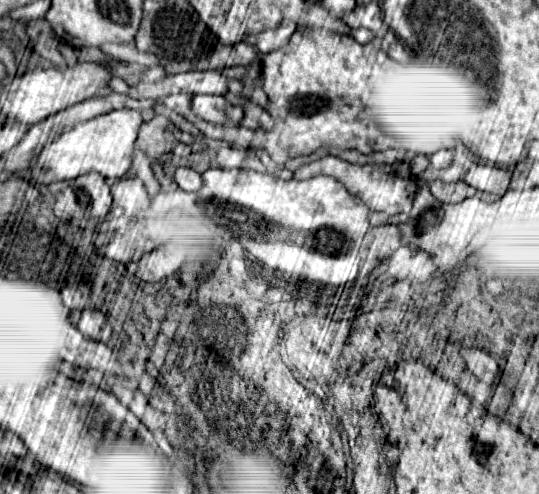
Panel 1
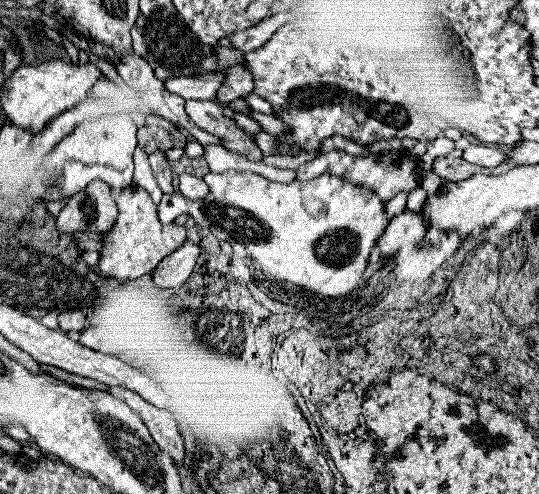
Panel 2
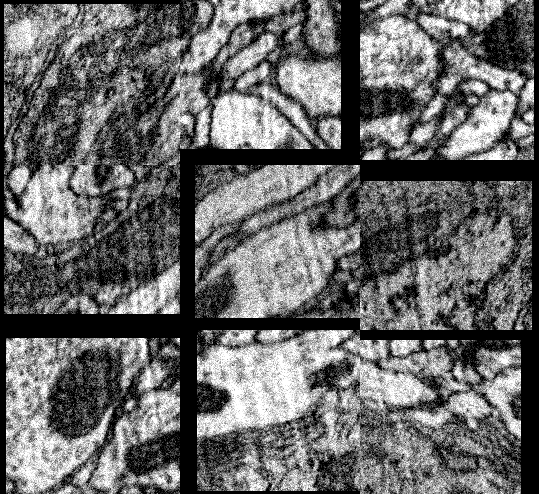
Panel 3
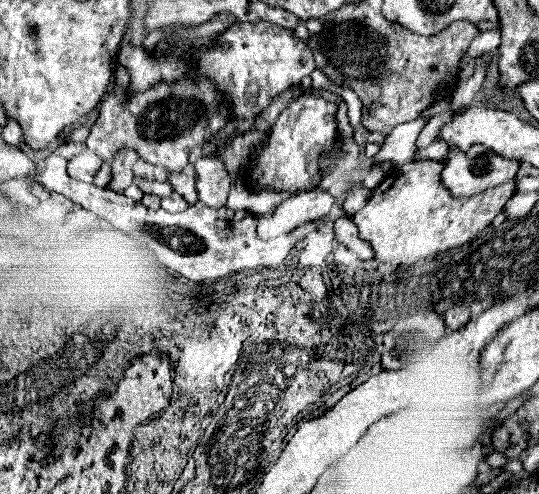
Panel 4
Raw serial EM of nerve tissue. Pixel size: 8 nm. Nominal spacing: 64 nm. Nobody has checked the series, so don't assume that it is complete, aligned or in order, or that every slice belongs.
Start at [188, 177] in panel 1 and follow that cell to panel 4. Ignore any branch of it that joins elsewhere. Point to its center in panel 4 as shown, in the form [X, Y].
[310, 205]

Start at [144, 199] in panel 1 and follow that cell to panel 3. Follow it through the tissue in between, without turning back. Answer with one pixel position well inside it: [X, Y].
[54, 216]

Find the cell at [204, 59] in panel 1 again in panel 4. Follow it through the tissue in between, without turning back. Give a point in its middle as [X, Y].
[400, 73]

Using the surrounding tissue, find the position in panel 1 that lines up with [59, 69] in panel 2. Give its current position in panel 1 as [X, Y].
[46, 78]

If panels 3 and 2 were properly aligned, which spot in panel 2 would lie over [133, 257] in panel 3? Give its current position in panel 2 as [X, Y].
[45, 296]

